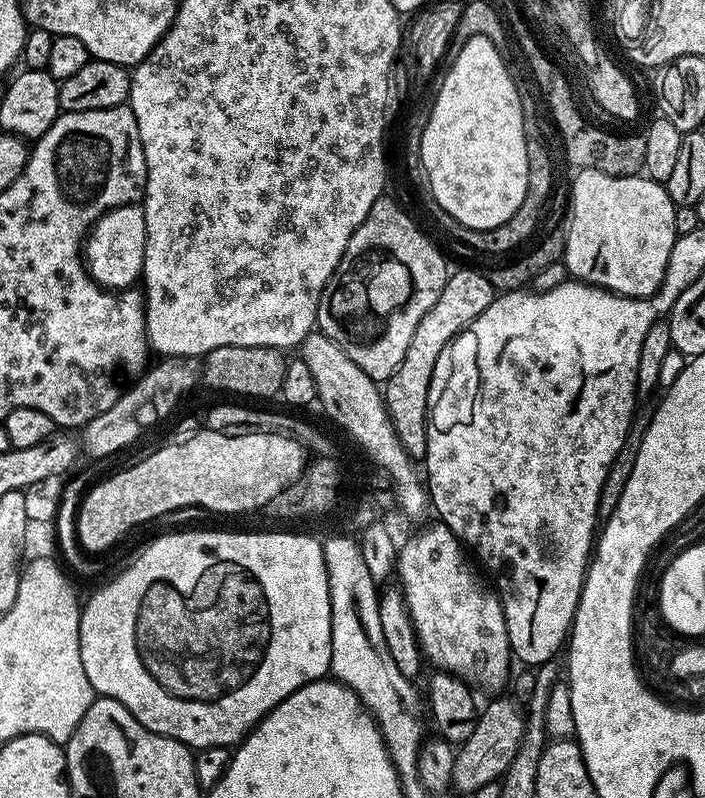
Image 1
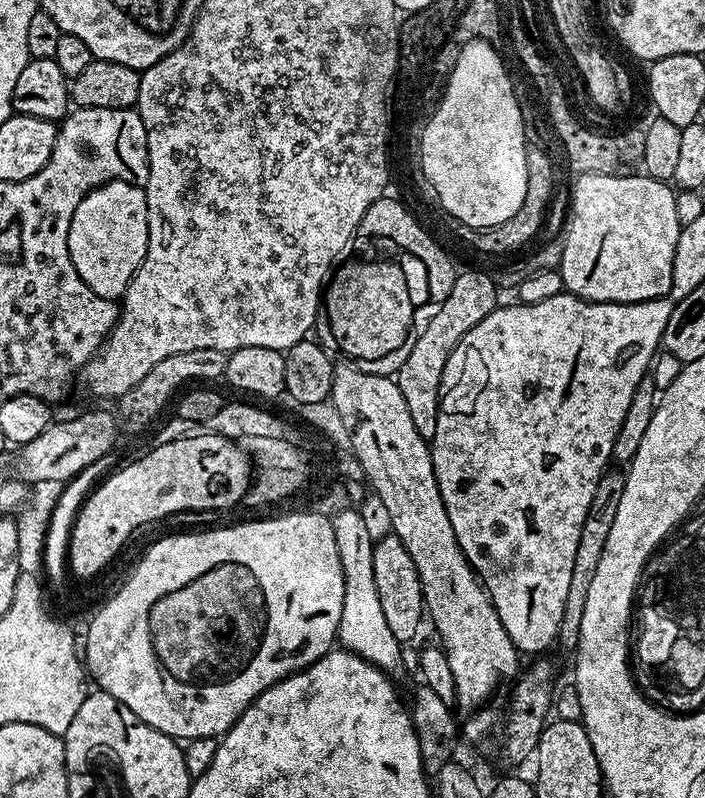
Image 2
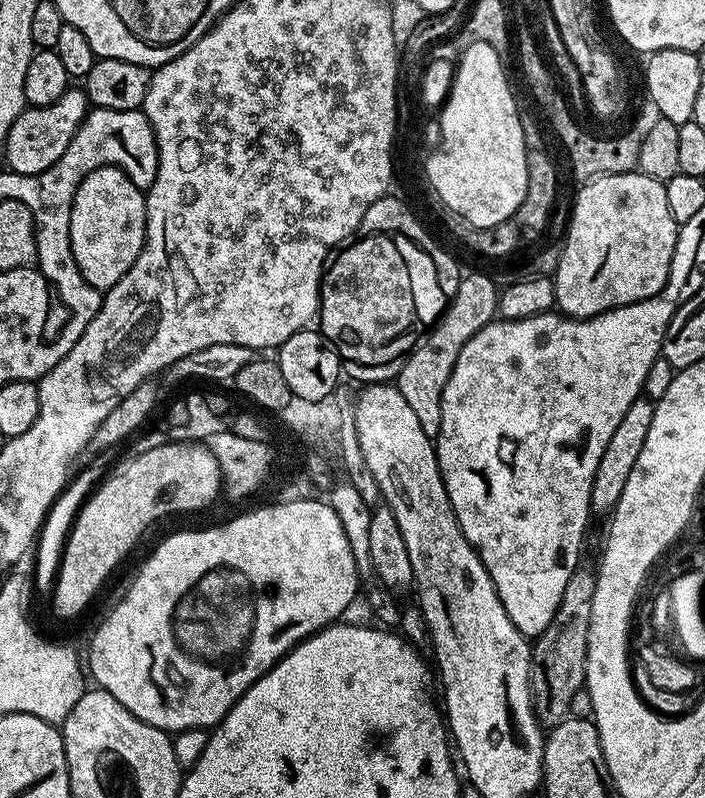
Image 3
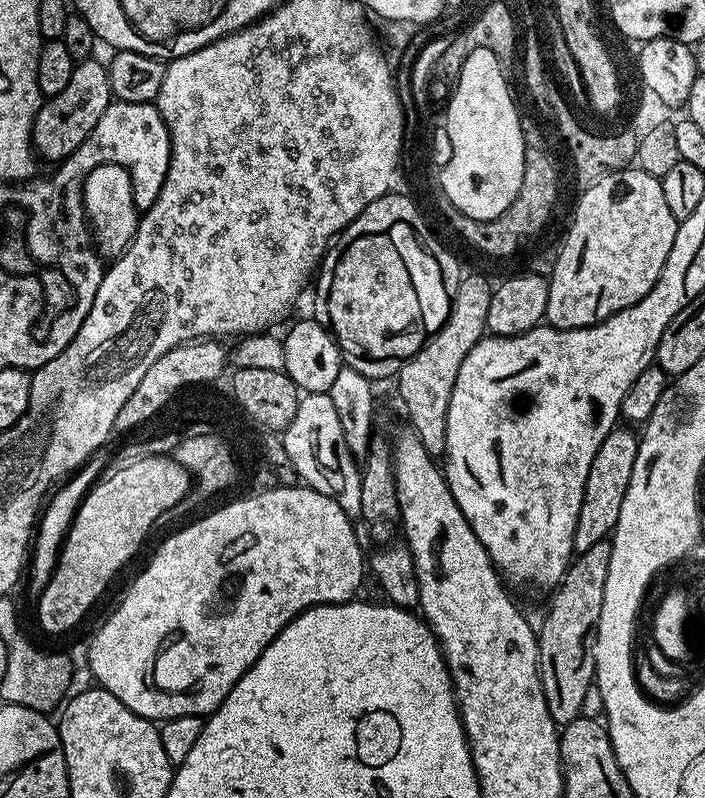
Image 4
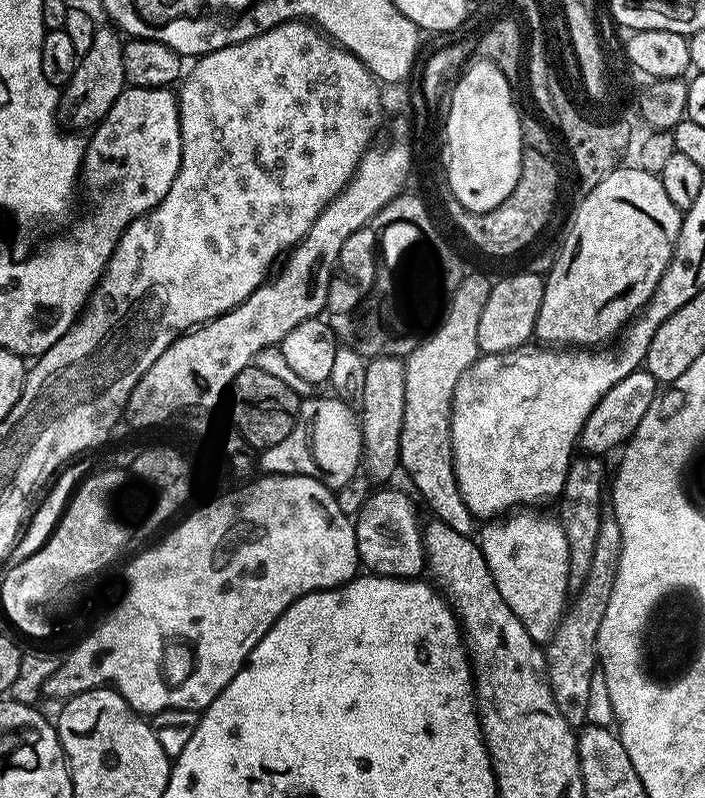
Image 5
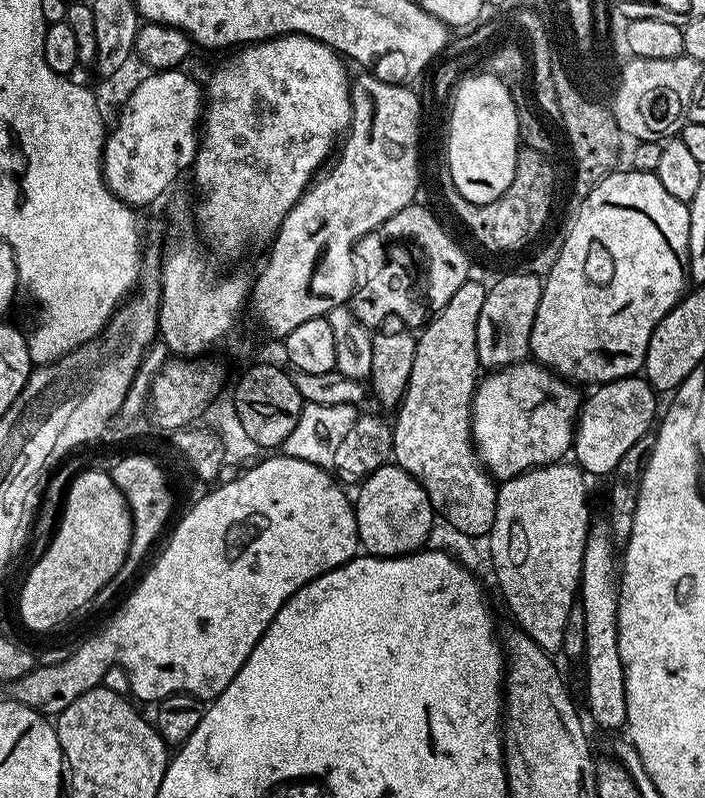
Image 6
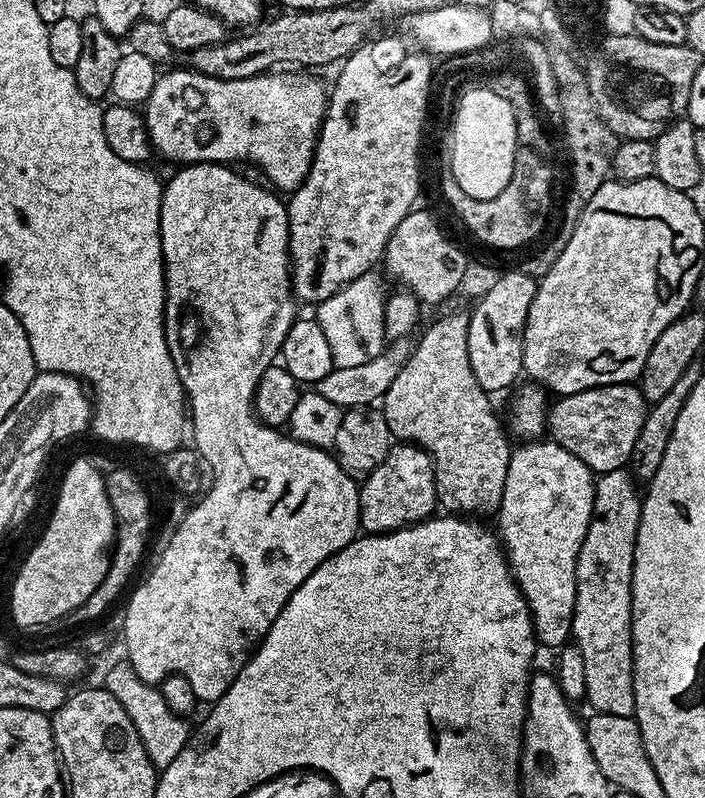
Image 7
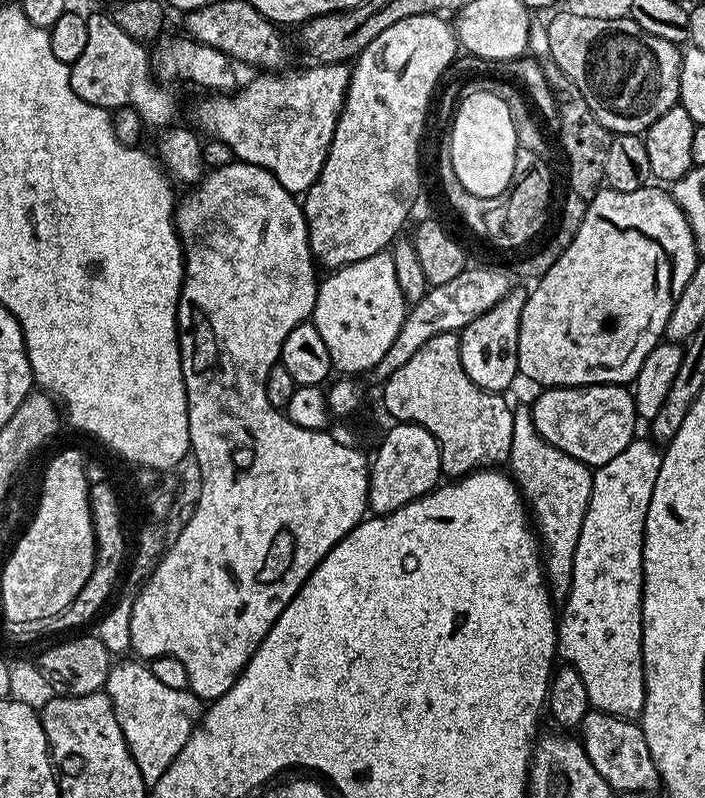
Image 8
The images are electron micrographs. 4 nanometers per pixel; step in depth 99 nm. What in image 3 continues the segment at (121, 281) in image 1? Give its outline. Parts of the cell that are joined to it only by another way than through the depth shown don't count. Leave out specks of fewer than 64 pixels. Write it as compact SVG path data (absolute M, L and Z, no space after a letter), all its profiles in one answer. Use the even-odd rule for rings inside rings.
M112 164L96 167L79 184L72 197L71 252L88 285L108 291L137 260L145 244L146 200L131 176Z

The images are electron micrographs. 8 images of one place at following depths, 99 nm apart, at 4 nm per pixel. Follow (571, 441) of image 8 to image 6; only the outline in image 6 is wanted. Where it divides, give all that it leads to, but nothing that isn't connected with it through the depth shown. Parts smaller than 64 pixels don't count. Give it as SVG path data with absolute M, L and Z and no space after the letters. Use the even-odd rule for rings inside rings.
M640 374L611 380L610 383L601 384L589 392L592 393L581 403L576 417L574 460L589 477L608 478L618 466L618 462L622 462L622 457L629 452L630 446L634 446L638 438L653 431L654 421L658 416L658 393Z

